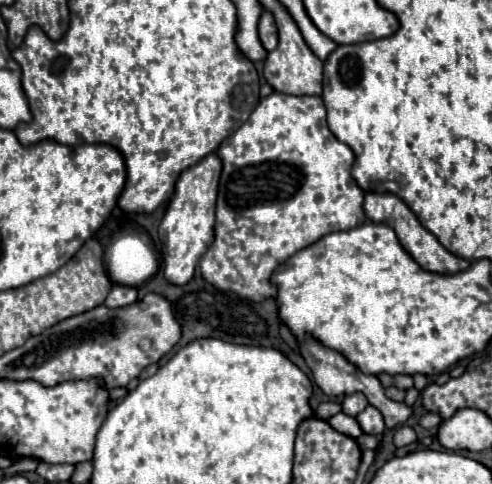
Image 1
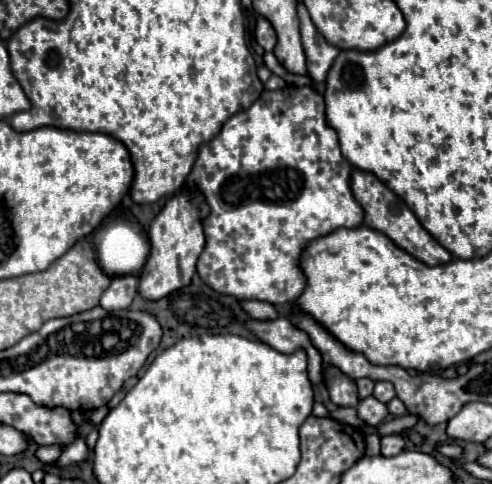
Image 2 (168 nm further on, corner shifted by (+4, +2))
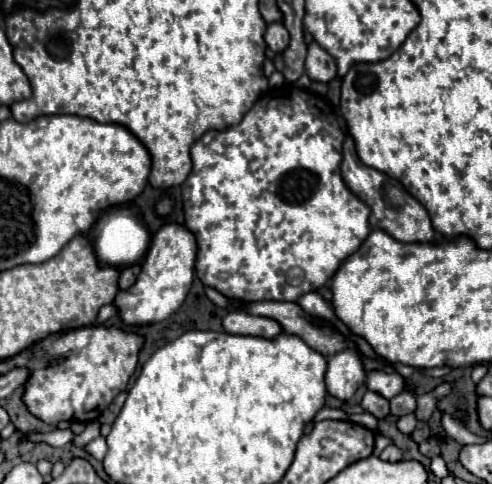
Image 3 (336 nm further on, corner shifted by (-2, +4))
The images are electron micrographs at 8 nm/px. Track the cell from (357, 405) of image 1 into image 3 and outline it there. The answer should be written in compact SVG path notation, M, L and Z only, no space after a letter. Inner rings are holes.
M345 349L327 359L327 391L341 401L349 401L353 397L357 387L365 381L365 375L367 373L363 369L359 353L353 349Z

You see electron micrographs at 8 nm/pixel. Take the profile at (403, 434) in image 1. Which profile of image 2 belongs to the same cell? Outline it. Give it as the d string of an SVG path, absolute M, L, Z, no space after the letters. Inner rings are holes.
M387 435L381 437L381 455L383 457L393 457L399 455L405 447L405 439L401 435Z

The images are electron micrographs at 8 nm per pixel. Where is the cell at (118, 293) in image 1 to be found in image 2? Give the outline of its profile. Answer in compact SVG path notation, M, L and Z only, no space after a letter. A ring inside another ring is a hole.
M133 275L113 277L111 285L101 295L101 307L109 313L127 309L135 295L137 295L137 277L133 277Z

